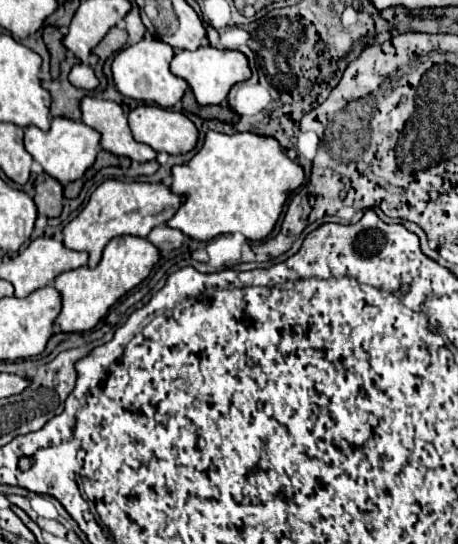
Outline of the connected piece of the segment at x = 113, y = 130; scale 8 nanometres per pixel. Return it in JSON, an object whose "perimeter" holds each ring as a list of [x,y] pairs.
{"perimeter":[[[85,97],[81,101],[81,111],[83,111],[81,121],[101,133],[101,147],[105,151],[129,157],[139,163],[147,163],[157,157],[157,153],[151,147],[133,139],[127,117],[117,103]]]}

